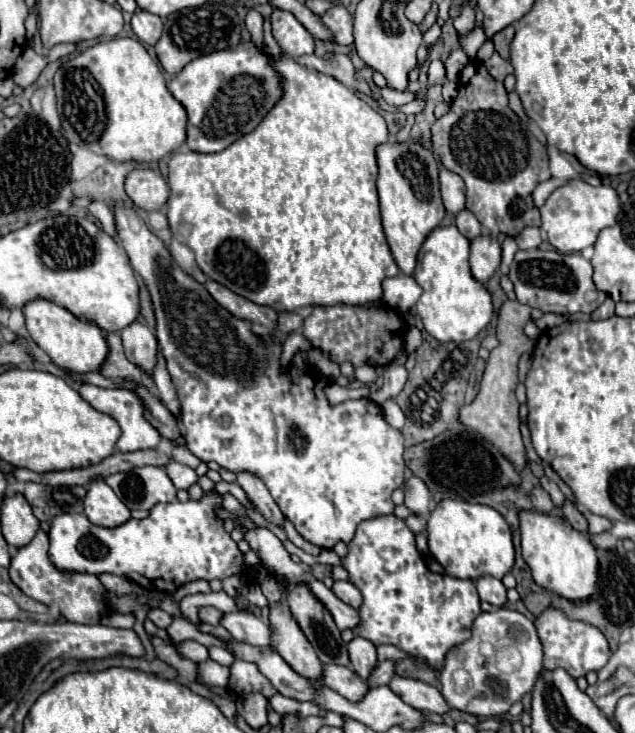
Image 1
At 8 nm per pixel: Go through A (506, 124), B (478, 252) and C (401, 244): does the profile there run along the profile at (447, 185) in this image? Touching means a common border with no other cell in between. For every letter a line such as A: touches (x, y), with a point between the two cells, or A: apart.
A: touches (456, 174)
B: apart
C: touches (439, 186)

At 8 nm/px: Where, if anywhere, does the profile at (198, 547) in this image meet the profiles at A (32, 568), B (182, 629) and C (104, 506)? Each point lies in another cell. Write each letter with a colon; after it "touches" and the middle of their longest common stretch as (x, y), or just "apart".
A: touches (48, 553)
B: apart
C: touches (104, 526)

